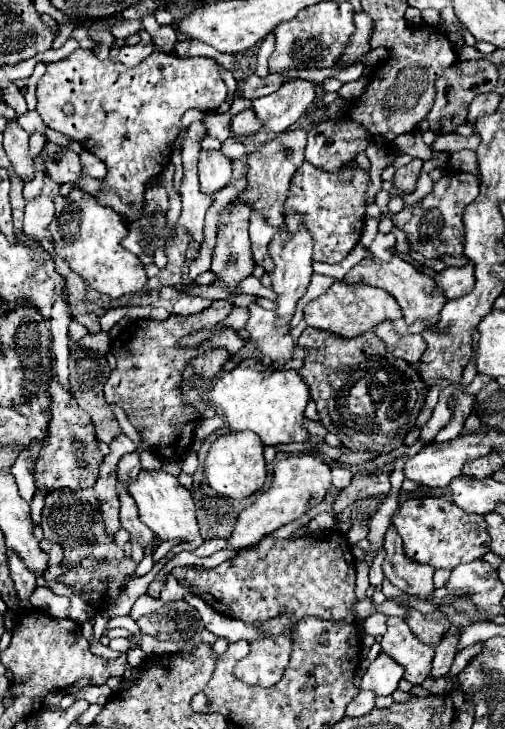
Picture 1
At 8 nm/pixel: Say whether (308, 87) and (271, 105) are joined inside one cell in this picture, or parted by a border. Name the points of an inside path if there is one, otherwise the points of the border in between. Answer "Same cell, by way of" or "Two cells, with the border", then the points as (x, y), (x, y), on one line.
Same cell, by way of (290, 100)

